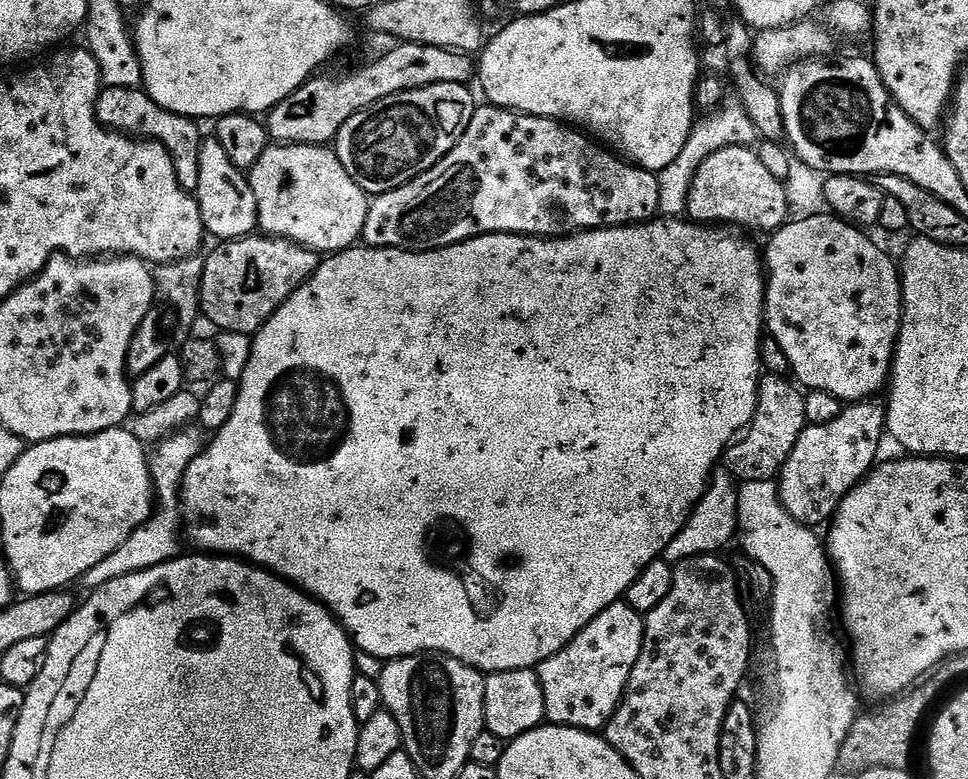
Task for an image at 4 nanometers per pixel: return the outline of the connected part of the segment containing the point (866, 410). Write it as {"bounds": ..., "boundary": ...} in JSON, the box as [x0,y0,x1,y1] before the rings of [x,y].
{"bounds":[778,402,886,526],"boundary":[[[852,402],[841,407],[838,418],[825,424],[808,424],[794,442],[790,458],[778,473],[780,505],[799,524],[817,526],[831,521],[844,495],[856,487],[877,463],[880,439],[886,436],[886,412],[876,402]]]}

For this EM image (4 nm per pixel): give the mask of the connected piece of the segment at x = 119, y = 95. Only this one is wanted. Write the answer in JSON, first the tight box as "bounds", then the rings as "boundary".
{"bounds":[96,86,202,193],"boundary":[[[120,86],[101,87],[100,96],[96,100],[96,117],[100,124],[111,131],[123,132],[125,136],[134,136],[141,140],[155,140],[162,145],[174,162],[178,182],[186,191],[195,193],[198,186],[198,158],[202,135],[200,136],[201,125],[193,117],[174,114],[158,106],[158,102],[154,102],[154,98],[150,98],[140,88]]]}

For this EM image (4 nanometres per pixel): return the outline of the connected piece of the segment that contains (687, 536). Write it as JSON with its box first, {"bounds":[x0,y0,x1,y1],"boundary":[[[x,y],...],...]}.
{"bounds":[663,467,738,566],"boundary":[[[717,467],[704,489],[704,497],[696,503],[696,508],[688,515],[684,529],[677,534],[674,542],[666,546],[663,560],[673,566],[695,556],[711,556],[723,553],[723,548],[738,536],[738,484],[727,467]]]}

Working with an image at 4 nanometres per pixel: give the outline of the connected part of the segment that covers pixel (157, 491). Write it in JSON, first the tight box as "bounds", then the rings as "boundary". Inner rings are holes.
{"bounds":[82,426,206,590],"boundary":[[[187,426],[172,436],[166,437],[155,445],[150,452],[150,467],[152,470],[152,487],[154,489],[154,511],[144,524],[138,526],[110,558],[102,558],[98,566],[93,566],[82,577],[82,584],[88,590],[95,590],[106,586],[106,582],[114,582],[114,578],[126,578],[126,574],[141,572],[147,568],[158,566],[167,560],[175,560],[180,548],[180,536],[182,540],[182,500],[178,493],[181,491],[184,475],[206,447],[205,437],[201,429],[196,426]]]}

